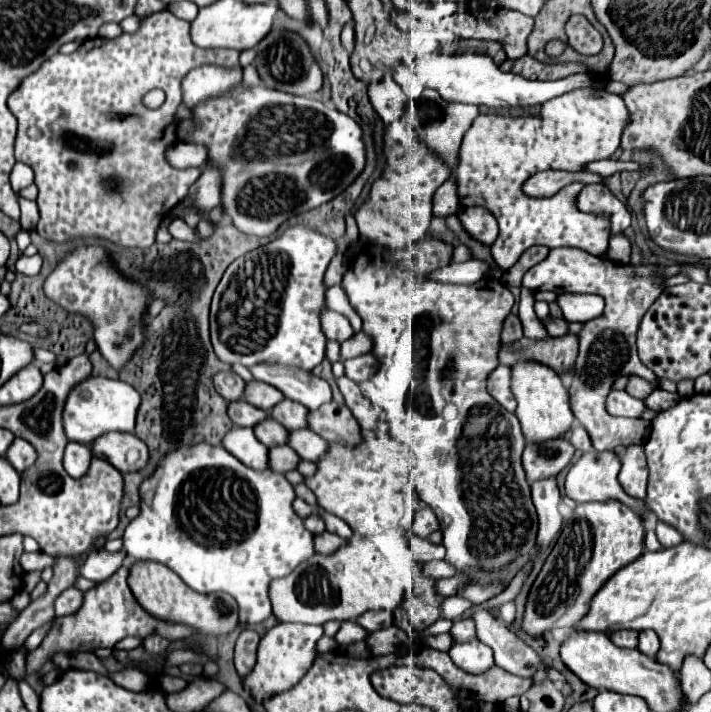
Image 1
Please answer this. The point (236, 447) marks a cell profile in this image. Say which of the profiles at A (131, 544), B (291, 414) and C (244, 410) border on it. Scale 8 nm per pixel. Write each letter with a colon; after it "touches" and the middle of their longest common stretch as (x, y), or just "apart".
A: touches (241, 461)
B: apart
C: touches (243, 426)

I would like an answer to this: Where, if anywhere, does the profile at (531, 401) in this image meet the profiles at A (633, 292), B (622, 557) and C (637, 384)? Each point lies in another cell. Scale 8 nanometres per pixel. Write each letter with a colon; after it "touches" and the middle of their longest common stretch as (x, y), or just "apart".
A: touches (570, 404)
B: apart
C: apart

